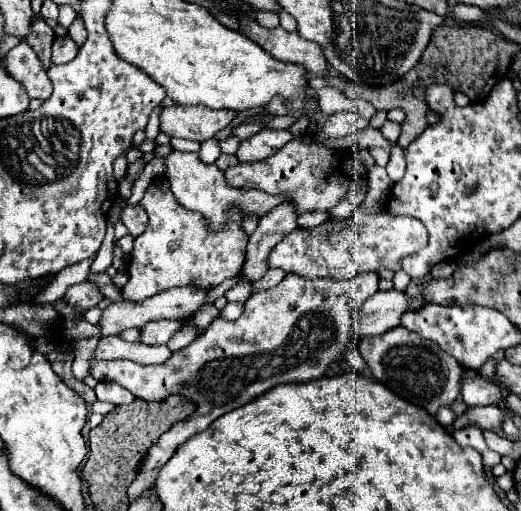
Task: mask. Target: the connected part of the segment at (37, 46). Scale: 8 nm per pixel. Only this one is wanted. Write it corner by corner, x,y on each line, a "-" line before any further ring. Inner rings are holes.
35,17
33,19
33,27
31,27
31,33
25,37
25,41
35,49
35,53
39,55
41,63
45,67
51,65
51,45
53,45
53,39
55,39
55,33
53,29
45,23
43,17

